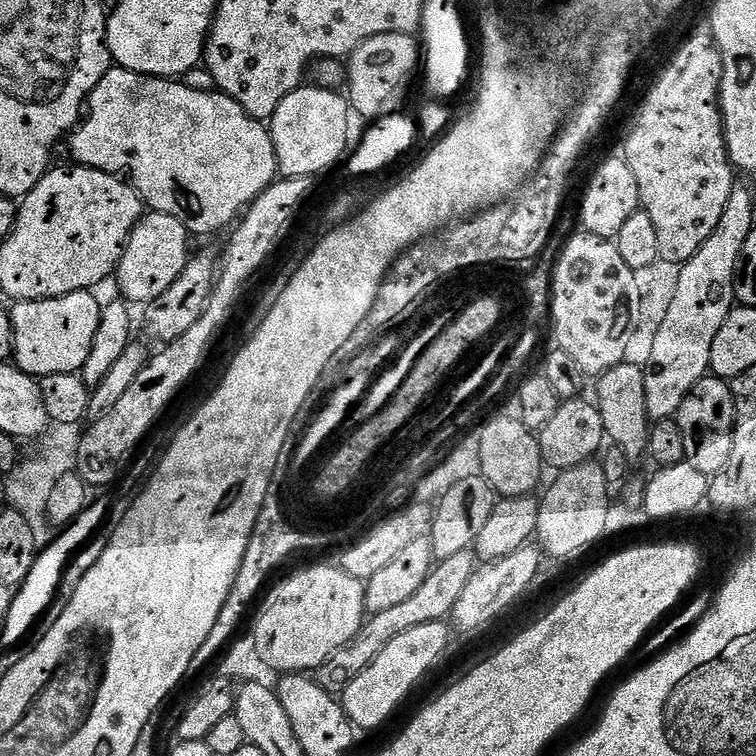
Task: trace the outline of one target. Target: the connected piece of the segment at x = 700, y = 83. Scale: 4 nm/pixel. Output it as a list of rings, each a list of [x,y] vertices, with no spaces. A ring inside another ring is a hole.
[[[707,31],[692,36],[676,52],[668,69],[656,80],[648,92],[640,117],[624,144],[623,159],[627,160],[634,178],[638,181],[641,209],[650,214],[654,230],[658,233],[658,250],[663,263],[683,266],[718,230],[722,210],[730,202],[730,190],[734,183],[734,169],[728,158],[724,141],[724,118],[720,115],[720,79],[724,73],[720,49],[716,47]]]

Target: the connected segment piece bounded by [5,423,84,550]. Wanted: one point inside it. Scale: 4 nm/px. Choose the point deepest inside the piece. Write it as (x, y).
(29, 487)

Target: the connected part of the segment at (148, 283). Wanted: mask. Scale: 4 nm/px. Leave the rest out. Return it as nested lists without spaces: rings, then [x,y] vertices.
[[[149,211],[141,216],[130,234],[128,244],[114,273],[114,281],[120,287],[119,295],[133,305],[147,306],[154,298],[166,294],[182,274],[190,259],[190,233],[178,218],[170,214]]]

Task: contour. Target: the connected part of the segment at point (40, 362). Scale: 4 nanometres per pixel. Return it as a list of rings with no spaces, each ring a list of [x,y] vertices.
[[[91,291],[75,292],[49,300],[21,300],[11,305],[12,329],[14,330],[14,363],[26,374],[43,378],[50,374],[66,374],[80,372],[86,358],[90,358],[94,346],[94,336],[100,329],[101,301],[92,297]]]

